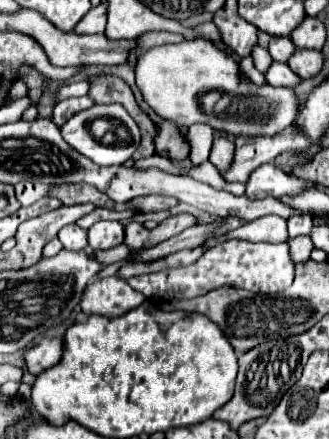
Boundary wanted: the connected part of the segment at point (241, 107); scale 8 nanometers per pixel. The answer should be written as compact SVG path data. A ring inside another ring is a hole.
M196 38L196 40L184 40L180 44L164 44L164 46L154 46L146 50L136 64L136 86L142 92L144 102L160 116L160 118L170 118L178 122L182 128L190 128L196 122L206 122L214 130L226 130L230 134L276 134L278 130L286 128L292 124L296 118L296 96L292 90L282 90L282 88L272 88L264 86L258 88L252 82L242 82L240 70L236 62L220 52L216 46L212 46L208 40ZM210 94L218 94L218 102L210 108L206 106L206 98Z

